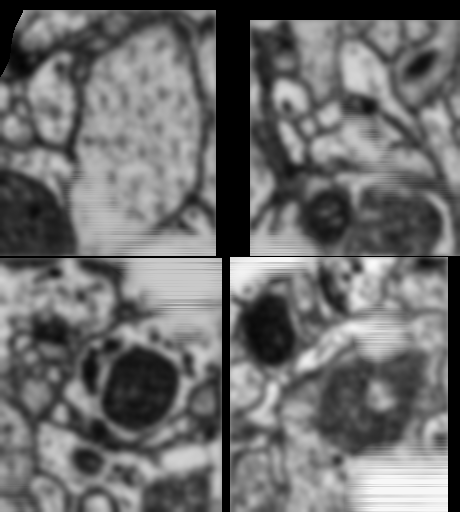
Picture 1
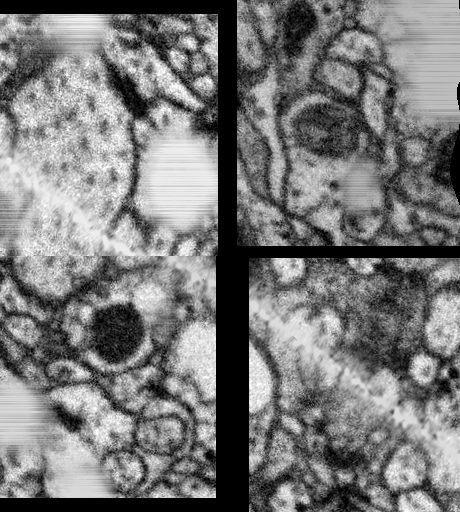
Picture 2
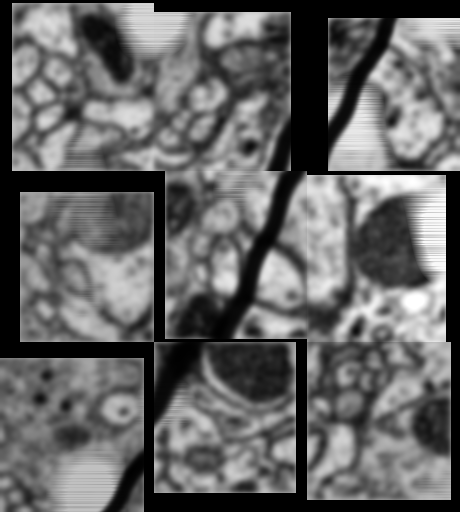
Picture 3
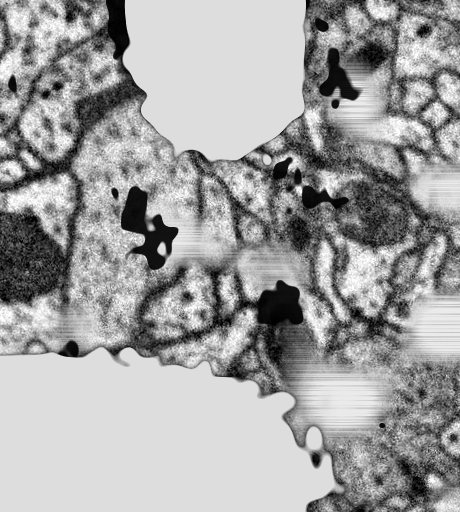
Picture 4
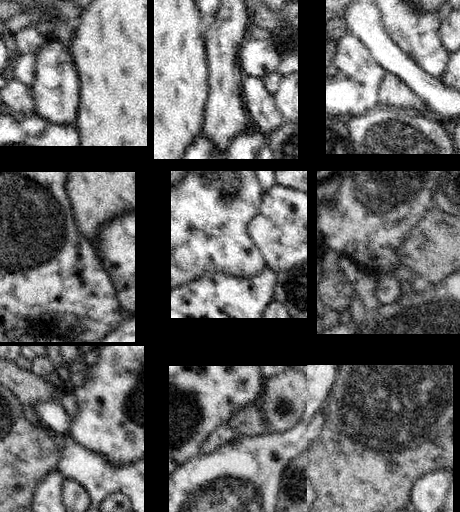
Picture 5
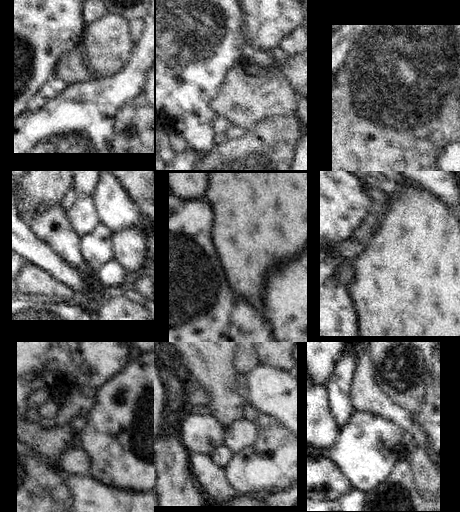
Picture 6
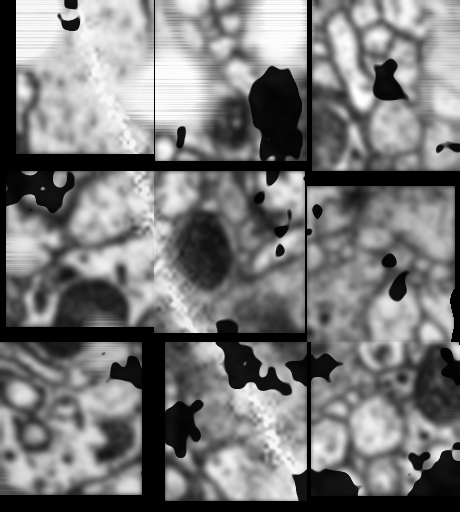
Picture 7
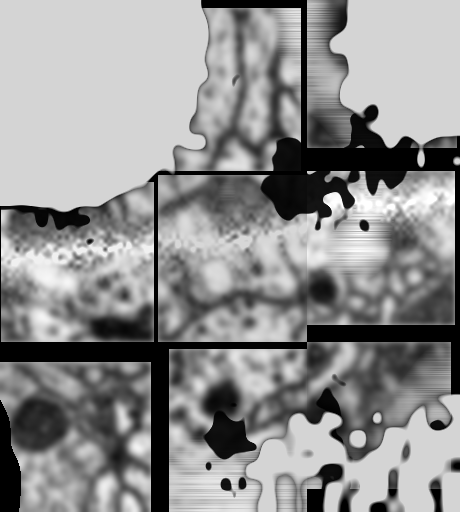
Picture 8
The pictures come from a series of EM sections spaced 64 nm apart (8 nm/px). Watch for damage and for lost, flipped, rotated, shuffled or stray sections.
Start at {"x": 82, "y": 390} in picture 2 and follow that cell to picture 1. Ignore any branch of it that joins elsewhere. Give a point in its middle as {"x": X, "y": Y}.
{"x": 164, "y": 496}

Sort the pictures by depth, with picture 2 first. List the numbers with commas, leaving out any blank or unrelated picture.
2, 4, 3, 7, 1, 6, 5, 8

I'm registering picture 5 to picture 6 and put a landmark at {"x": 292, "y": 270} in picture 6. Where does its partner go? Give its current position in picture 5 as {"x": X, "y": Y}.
{"x": 175, "y": 203}

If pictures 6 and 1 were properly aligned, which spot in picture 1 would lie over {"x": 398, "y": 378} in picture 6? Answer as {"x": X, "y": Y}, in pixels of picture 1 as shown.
{"x": 327, "y": 218}

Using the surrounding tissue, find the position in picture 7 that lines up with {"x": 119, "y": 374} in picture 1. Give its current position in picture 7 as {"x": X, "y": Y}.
{"x": 68, "y": 306}

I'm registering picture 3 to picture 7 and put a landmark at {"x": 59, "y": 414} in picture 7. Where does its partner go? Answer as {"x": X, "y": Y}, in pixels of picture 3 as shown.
{"x": 253, "y": 464}

